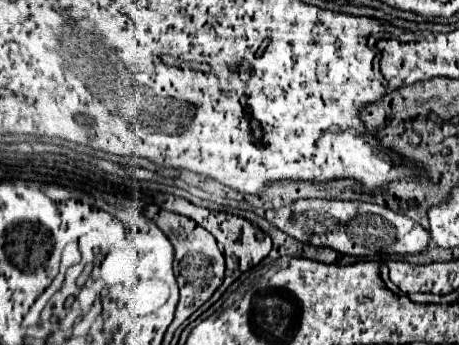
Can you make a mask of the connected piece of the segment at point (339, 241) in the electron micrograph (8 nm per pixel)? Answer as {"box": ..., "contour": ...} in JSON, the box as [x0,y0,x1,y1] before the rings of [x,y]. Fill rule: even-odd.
{"box":[255,199,429,255],"contour":[[[299,199],[279,209],[255,209],[257,215],[279,227],[297,241],[315,247],[331,247],[345,255],[403,255],[419,253],[429,243],[429,231],[409,217],[391,211],[385,205],[367,201],[335,201],[335,199]]]}

